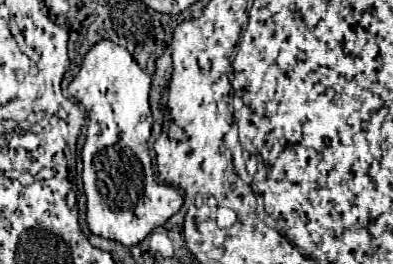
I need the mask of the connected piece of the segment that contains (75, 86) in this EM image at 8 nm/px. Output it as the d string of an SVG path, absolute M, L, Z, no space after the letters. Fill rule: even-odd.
M99 41L97 45L93 45L83 59L81 71L67 87L67 93L87 109L87 139L81 157L83 157L83 187L87 195L89 231L107 239L115 239L123 245L141 243L153 229L163 225L183 205L181 193L175 187L159 185L153 175L151 153L147 143L153 129L149 89L151 89L151 77L141 71L137 61L125 47L113 41Z

